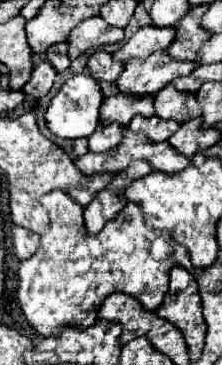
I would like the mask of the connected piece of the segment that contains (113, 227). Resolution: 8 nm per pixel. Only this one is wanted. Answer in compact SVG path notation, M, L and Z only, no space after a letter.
M63 191L45 193L39 197L39 203L49 213L49 227L41 235L39 249L29 259L23 259L19 263L17 299L27 323L43 337L57 337L65 327L85 329L93 325L103 299L115 291L127 293L135 297L147 311L155 311L161 305L163 295L167 293L169 271L173 265L183 265L193 275L199 273L199 269L195 269L187 259L185 247L175 243L169 232L149 229L143 223L143 213L135 203L127 203L123 211L115 219L111 219L97 235L87 235L83 227L83 207L79 207L67 193Z

